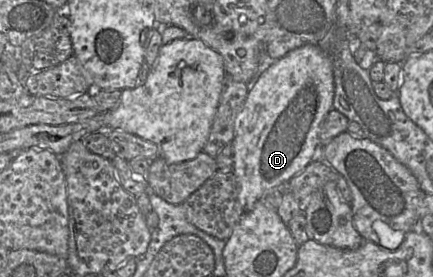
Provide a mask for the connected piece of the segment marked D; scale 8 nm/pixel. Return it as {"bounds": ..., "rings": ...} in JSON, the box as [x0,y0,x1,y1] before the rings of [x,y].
{"bounds":[232,46,335,211],"rings":[[[319,46],[298,47],[270,65],[248,90],[244,106],[235,122],[232,140],[233,168],[239,194],[246,211],[271,189],[283,188],[311,161],[319,145],[319,129],[333,109],[335,86],[333,64]]]}

